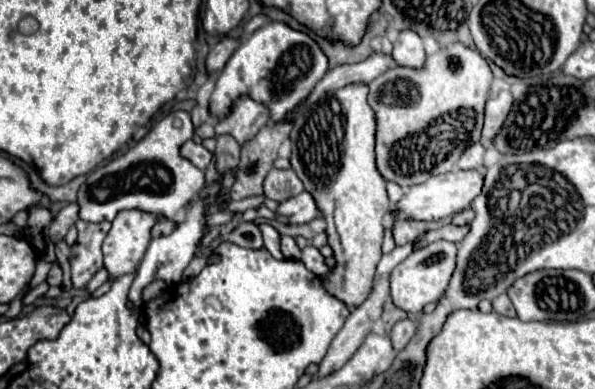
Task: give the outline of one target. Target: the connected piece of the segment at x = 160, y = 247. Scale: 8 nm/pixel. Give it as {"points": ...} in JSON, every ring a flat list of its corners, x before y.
{"points":[[195,201,189,205,189,209,185,211,185,219,175,227,175,231,167,237,157,237,149,243,143,259,141,259,141,267,137,269,135,273,135,279,133,279,133,285,131,285,131,291,129,291,129,301,135,305,135,309,141,309,143,307,143,299,141,299,141,293,143,289,153,283,155,279,161,279,169,285,177,285,181,283,181,277,183,277,183,269,189,265,189,261,193,259,195,251,197,251,197,243,199,239,203,237,203,229,205,229,205,221,203,221,203,215,205,215,205,205,201,201]]}

